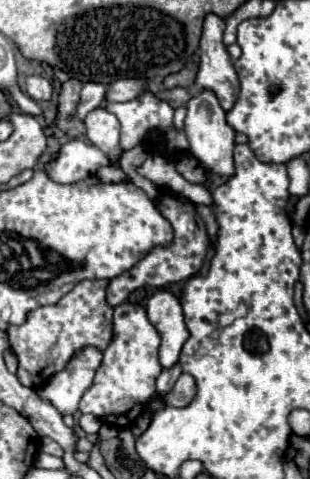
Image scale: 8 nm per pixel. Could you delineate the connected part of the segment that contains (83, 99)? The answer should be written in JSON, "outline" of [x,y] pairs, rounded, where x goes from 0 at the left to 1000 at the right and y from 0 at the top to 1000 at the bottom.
{"outline":[[[277,173],[265,182],[265,198],[258,198],[258,215],[245,223],[245,236],[232,236],[232,244],[245,244],[252,253],[271,253],[271,244],[329,219],[329,207],[335,207],[335,194],[342,194],[342,182],[323,177],[323,173]]]}

